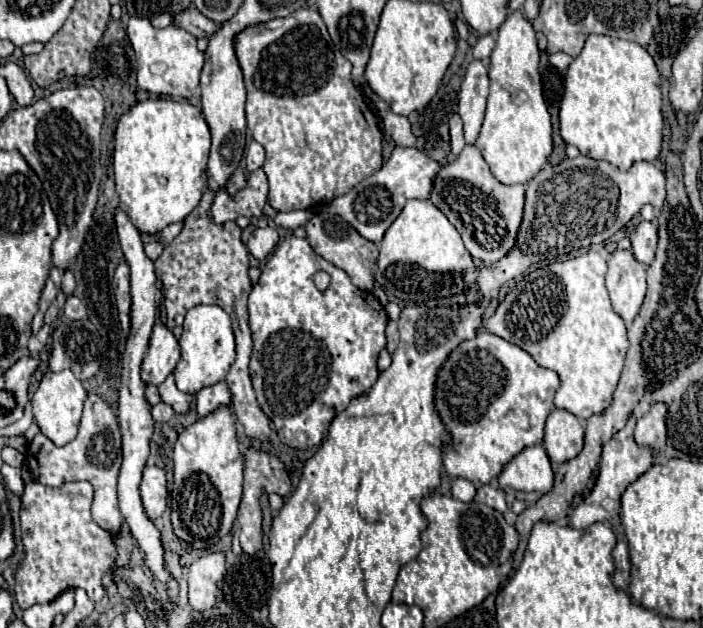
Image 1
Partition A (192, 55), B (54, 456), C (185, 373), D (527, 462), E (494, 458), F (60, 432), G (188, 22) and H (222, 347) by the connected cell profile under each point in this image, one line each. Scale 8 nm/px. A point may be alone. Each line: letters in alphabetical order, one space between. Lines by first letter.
A
B
C H
D
E
F
G

